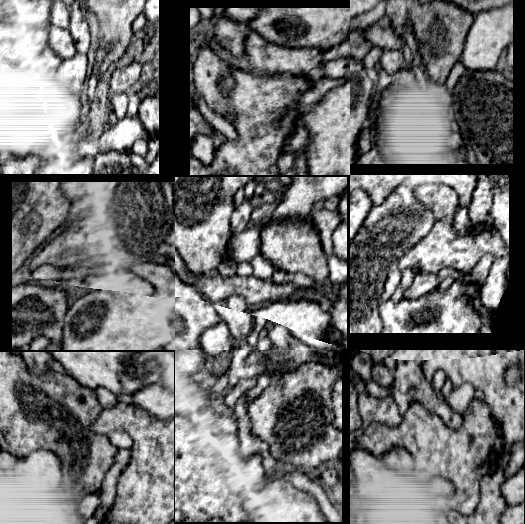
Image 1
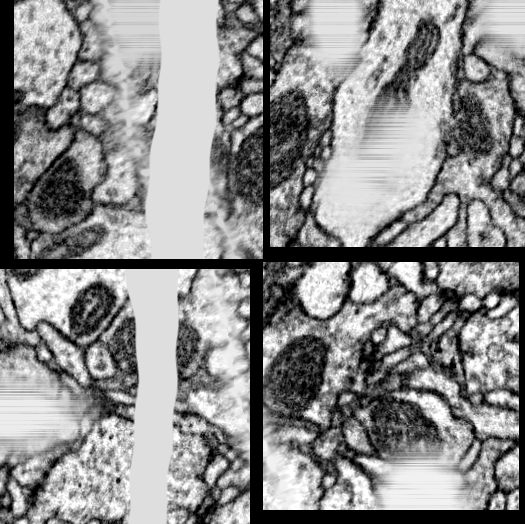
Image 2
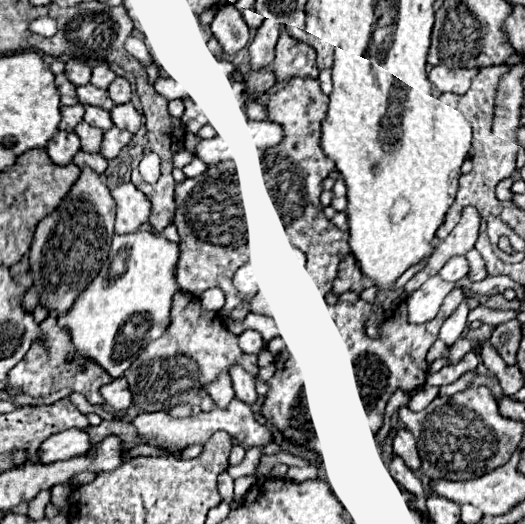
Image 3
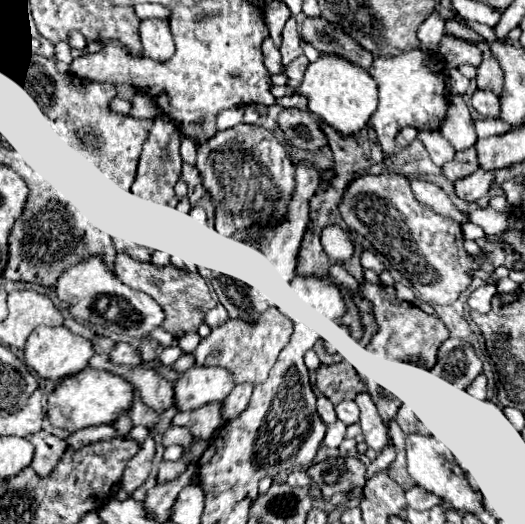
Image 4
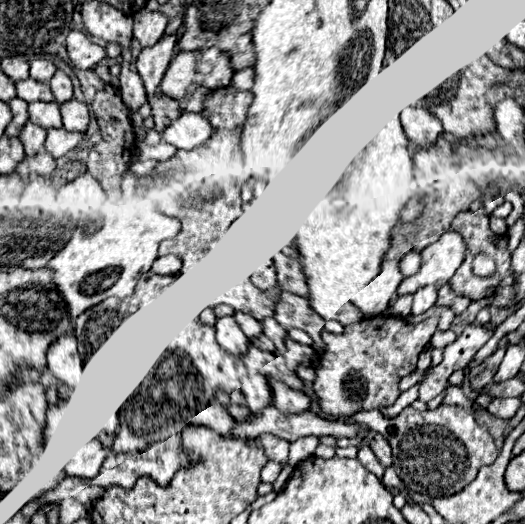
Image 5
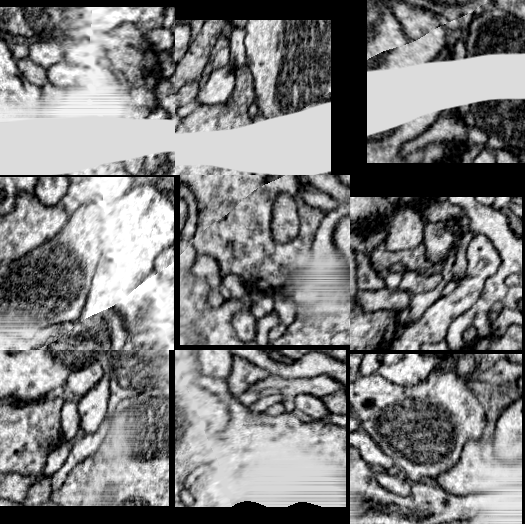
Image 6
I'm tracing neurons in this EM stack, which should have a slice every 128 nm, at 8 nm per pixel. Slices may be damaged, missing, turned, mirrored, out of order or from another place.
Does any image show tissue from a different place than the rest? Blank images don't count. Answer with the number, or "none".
4

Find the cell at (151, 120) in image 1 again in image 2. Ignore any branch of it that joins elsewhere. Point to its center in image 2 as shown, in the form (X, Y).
(250, 86)

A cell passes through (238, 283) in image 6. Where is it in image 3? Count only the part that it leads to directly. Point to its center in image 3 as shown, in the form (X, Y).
(251, 343)

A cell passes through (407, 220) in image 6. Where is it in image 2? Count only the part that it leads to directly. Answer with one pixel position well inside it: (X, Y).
(420, 236)

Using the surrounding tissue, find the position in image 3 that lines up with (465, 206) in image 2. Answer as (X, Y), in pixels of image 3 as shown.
(480, 219)

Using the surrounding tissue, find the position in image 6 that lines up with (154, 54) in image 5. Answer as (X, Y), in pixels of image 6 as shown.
(180, 24)

